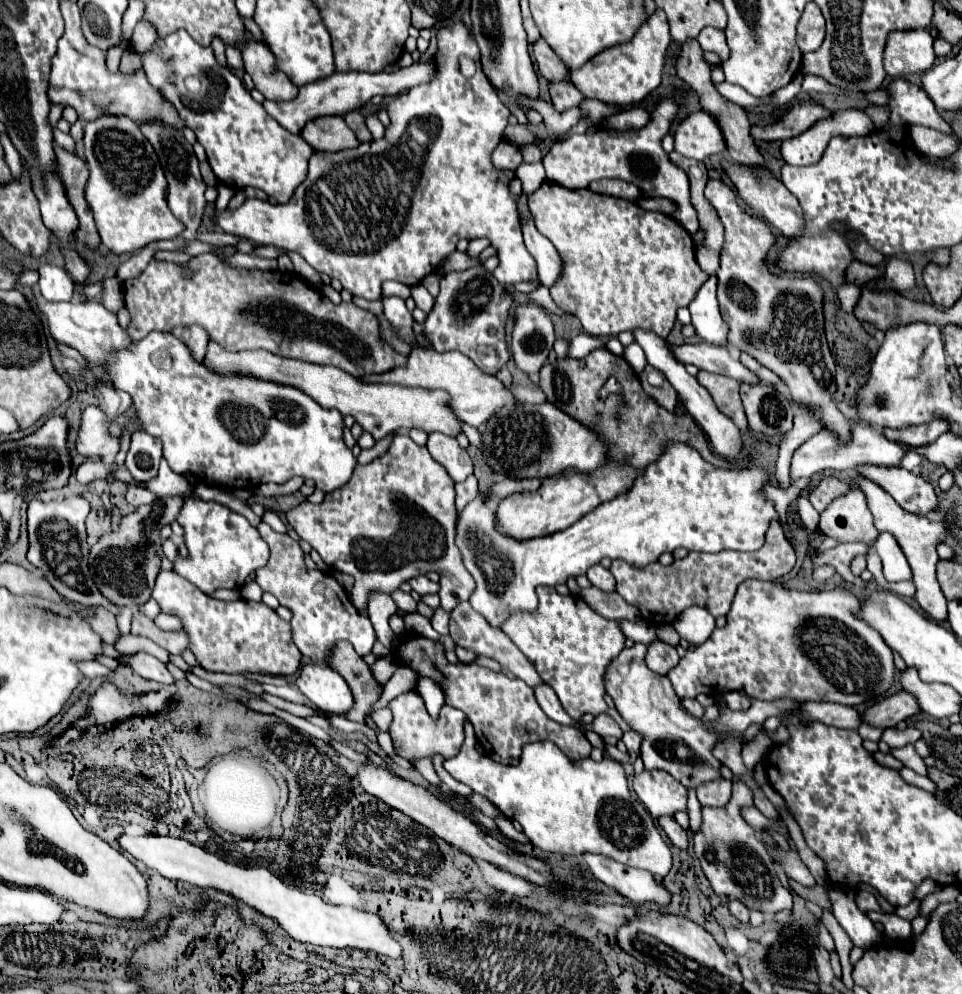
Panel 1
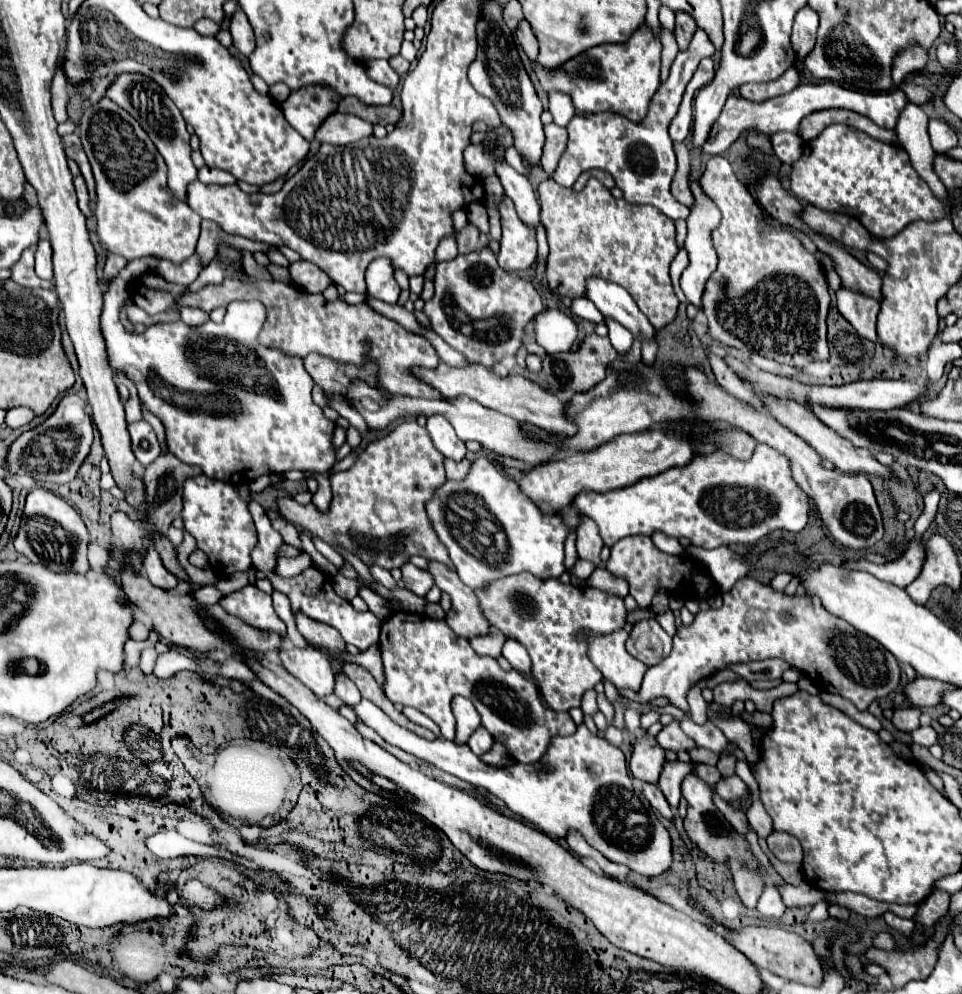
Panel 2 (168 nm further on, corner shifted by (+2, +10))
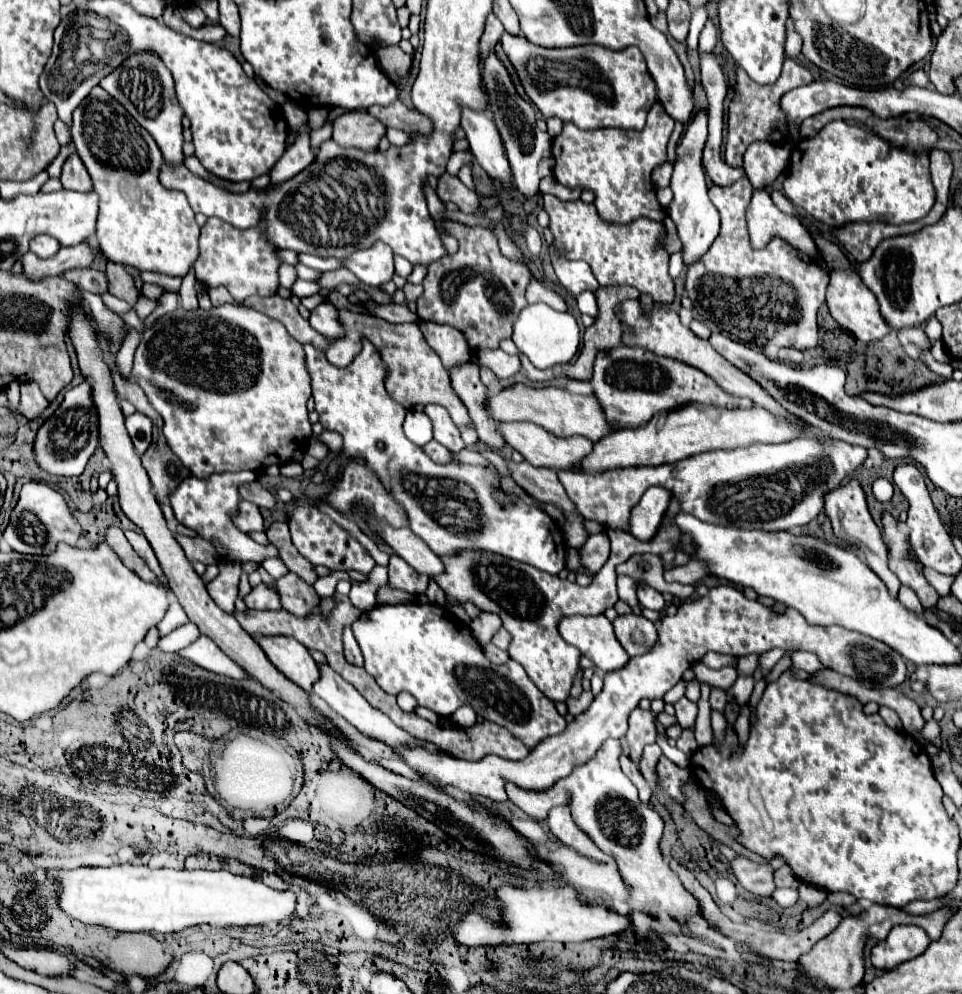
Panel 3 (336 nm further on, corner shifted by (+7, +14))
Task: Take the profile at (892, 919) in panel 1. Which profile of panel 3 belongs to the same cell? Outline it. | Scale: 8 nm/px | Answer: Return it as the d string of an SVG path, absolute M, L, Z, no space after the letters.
M894 926L886 940L878 942L872 952L870 960L878 970L892 970L900 962L916 958L922 950L930 944L926 932L918 926Z

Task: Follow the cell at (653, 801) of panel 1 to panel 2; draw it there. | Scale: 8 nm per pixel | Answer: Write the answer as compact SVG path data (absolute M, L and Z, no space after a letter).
M637 736L631 756L631 774L643 782L657 782L663 770L665 750L657 744L655 736Z

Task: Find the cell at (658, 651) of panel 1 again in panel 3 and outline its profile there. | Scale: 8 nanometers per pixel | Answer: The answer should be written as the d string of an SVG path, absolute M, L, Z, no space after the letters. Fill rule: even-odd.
M624 614L624 616L618 616L612 624L614 624L618 642L624 646L624 650L630 656L646 654L658 640L656 626L650 620L646 620L644 616ZM640 636L642 636L642 642L640 642Z

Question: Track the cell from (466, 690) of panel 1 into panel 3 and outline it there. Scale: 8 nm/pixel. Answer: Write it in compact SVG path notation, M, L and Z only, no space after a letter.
M420 602L396 604L396 606L382 604L372 608L370 612L364 612L352 624L352 630L362 648L366 672L378 682L378 686L384 692L392 696L400 692L408 692L418 700L418 706L426 706L442 718L452 716L454 710L460 706L470 706L484 720L490 720L510 730L510 734L522 740L522 744L528 746L528 750L534 750L534 746L542 742L542 738L560 734L566 728L566 720L564 716L558 714L554 702L550 702L530 682L530 678L526 678L526 672L522 670L522 666L518 666L518 662L508 660L502 666L492 664L484 656L480 644L472 638L468 624L462 624L462 620L454 618L454 614L442 606L420 604Z

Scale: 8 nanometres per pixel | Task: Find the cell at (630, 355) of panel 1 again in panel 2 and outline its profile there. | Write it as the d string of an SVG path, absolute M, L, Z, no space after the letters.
M605 318L605 324L607 324L607 330L609 330L609 340L615 346L615 350L627 352L631 348L631 342L633 342L631 332L613 318Z

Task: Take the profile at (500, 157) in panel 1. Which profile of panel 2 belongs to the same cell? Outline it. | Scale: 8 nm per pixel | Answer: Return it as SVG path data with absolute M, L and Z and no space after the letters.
M479 144L477 146L467 146L465 152L463 152L463 158L465 158L465 170L471 176L487 178L487 176L495 174L495 170L491 166L491 158L487 158L487 154L483 154Z

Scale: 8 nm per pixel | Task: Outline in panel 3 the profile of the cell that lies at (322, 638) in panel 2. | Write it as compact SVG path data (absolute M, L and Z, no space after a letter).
M292 572L276 582L276 590L280 594L282 608L298 618L310 616L320 604L320 596L316 594L316 590Z

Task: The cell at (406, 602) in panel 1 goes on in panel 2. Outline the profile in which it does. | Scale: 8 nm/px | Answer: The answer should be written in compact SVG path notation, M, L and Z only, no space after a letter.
M369 566L369 574L373 576L373 580L381 582L383 586L395 588L395 580L393 580L393 576L385 568L381 568L381 566Z

